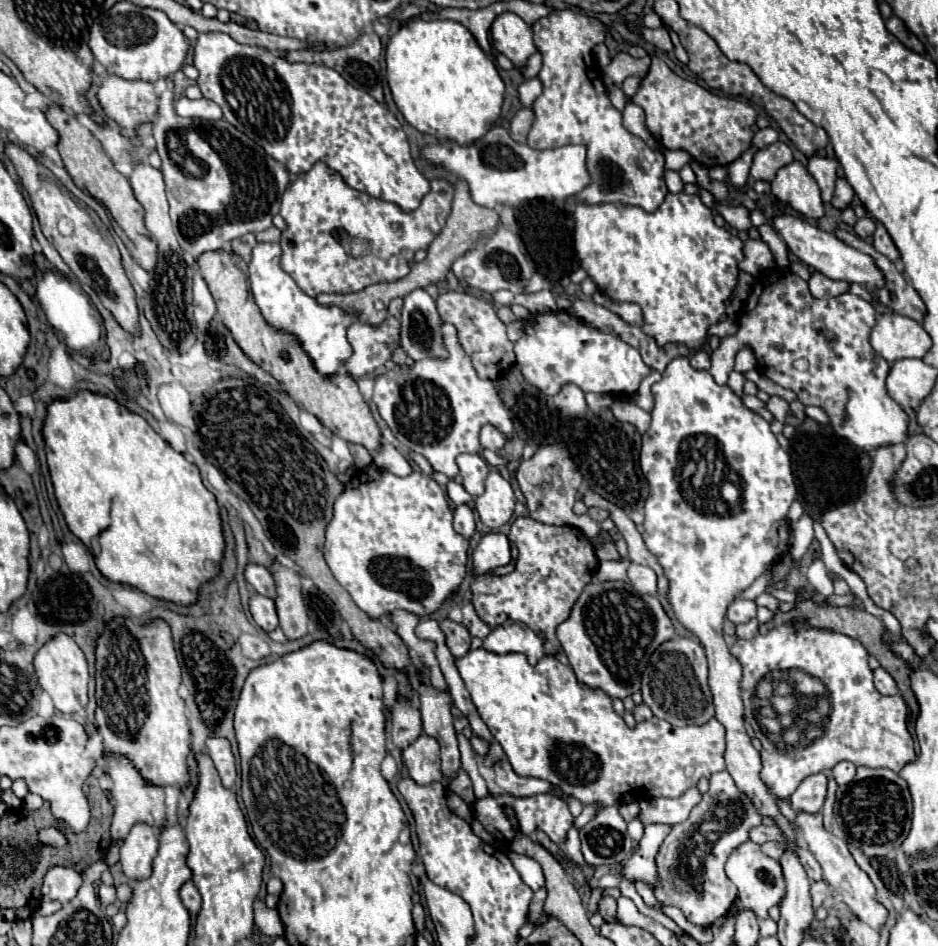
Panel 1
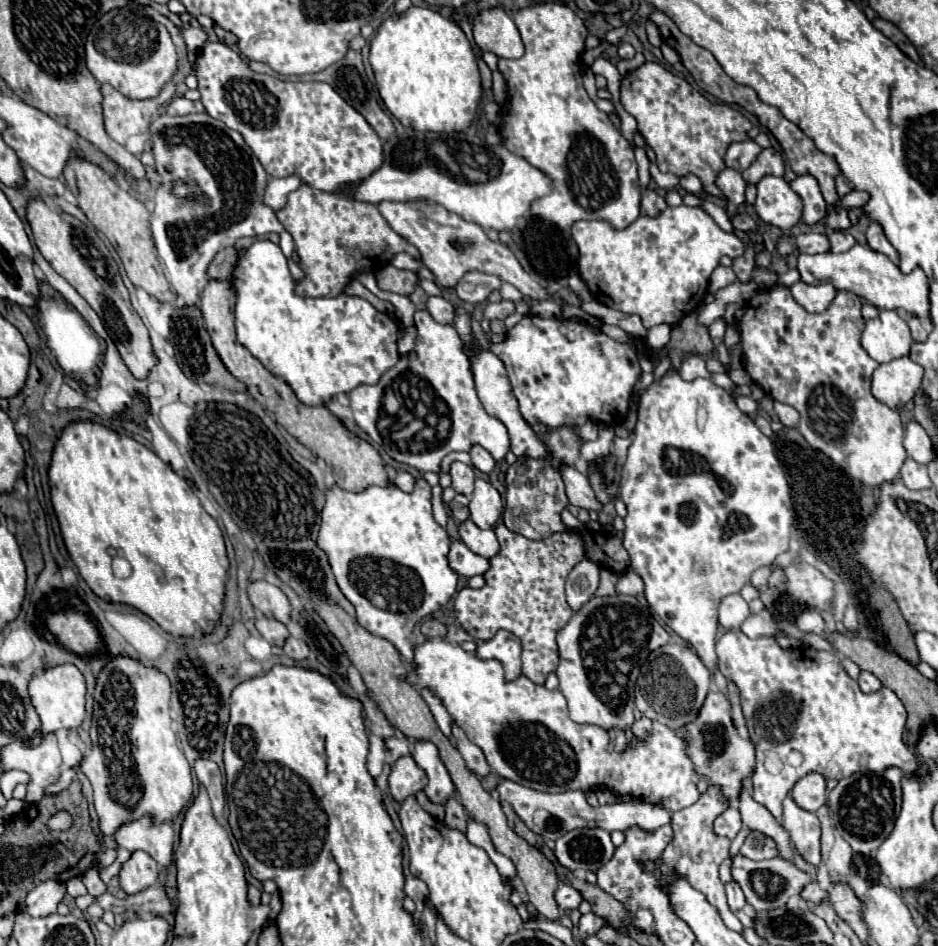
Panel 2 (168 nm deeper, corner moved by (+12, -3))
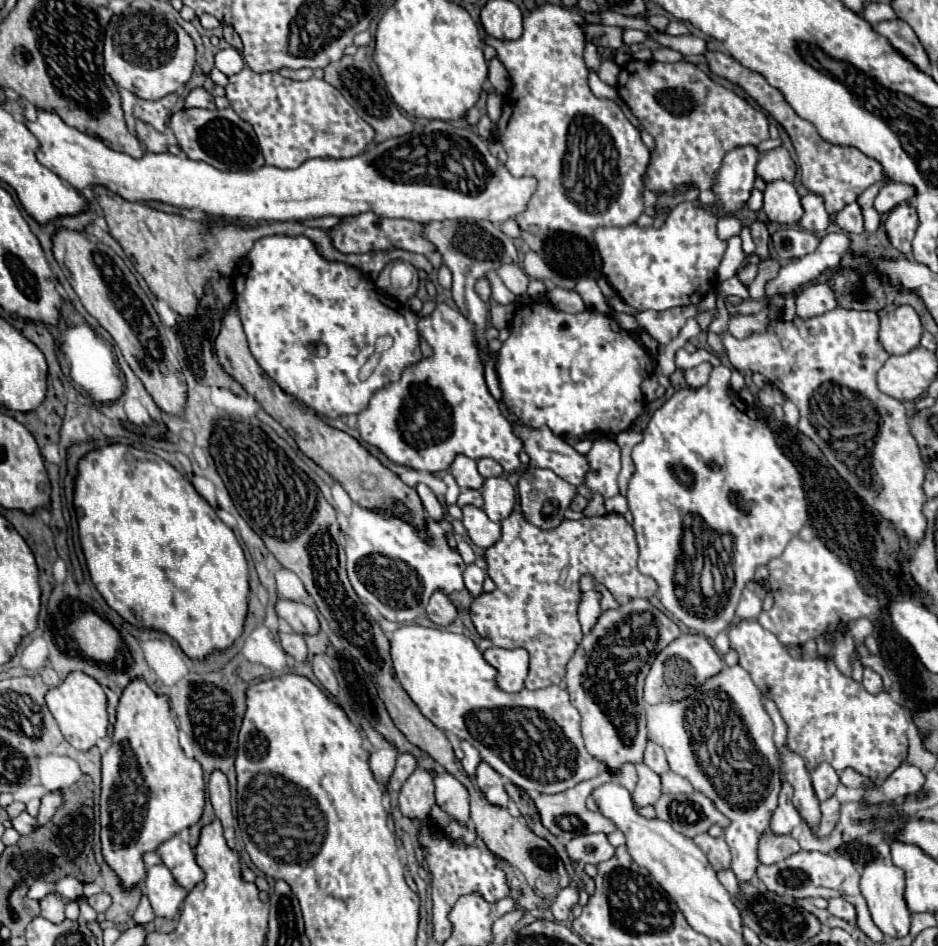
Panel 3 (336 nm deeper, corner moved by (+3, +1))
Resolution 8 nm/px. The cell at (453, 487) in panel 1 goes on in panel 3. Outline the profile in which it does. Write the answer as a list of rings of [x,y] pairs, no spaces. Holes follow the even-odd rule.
[[[465,489],[465,491],[461,491],[457,505],[459,505],[459,507],[463,507],[463,505],[483,507],[483,495],[481,495],[481,491],[475,491],[475,489]]]

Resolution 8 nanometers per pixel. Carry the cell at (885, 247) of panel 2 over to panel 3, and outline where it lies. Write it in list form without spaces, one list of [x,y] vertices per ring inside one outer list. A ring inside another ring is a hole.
[[[901,203],[889,213],[885,221],[885,229],[891,243],[901,253],[911,255],[911,241],[917,231],[917,211],[909,203]]]

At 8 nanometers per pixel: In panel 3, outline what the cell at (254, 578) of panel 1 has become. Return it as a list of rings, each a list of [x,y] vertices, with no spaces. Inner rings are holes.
[[[279,599],[275,609],[277,609],[277,615],[279,615],[281,619],[285,619],[297,633],[303,633],[303,635],[317,635],[319,629],[321,629],[319,619],[317,619],[315,611],[313,611],[309,605]]]

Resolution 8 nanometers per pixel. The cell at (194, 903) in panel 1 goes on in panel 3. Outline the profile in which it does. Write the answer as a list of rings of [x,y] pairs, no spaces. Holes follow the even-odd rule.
[[[99,893],[93,897],[87,897],[87,903],[97,911],[97,913],[105,913],[105,909],[111,905],[111,897],[107,893]]]

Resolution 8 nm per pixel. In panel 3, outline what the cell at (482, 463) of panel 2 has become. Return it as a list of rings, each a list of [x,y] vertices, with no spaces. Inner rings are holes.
[[[479,459],[477,467],[479,467],[479,473],[481,473],[483,479],[501,477],[501,473],[503,473],[503,467],[497,461],[493,461],[493,459]]]

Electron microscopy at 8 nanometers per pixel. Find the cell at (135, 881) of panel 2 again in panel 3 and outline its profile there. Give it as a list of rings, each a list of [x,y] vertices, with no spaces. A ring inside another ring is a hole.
[[[155,865],[147,869],[143,891],[149,897],[155,915],[165,919],[173,919],[187,897],[187,891],[173,879],[171,871],[165,865]]]

